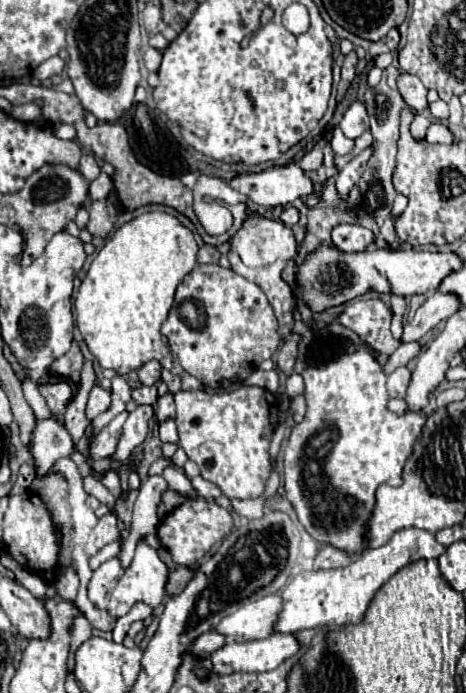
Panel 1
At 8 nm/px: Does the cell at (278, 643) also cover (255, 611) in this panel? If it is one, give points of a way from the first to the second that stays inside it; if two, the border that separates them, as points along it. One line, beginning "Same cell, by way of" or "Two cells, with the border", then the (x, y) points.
Two cells, with the border (228, 641), (247, 642), (250, 640), (259, 640), (268, 638), (270, 634), (275, 634), (275, 632)

